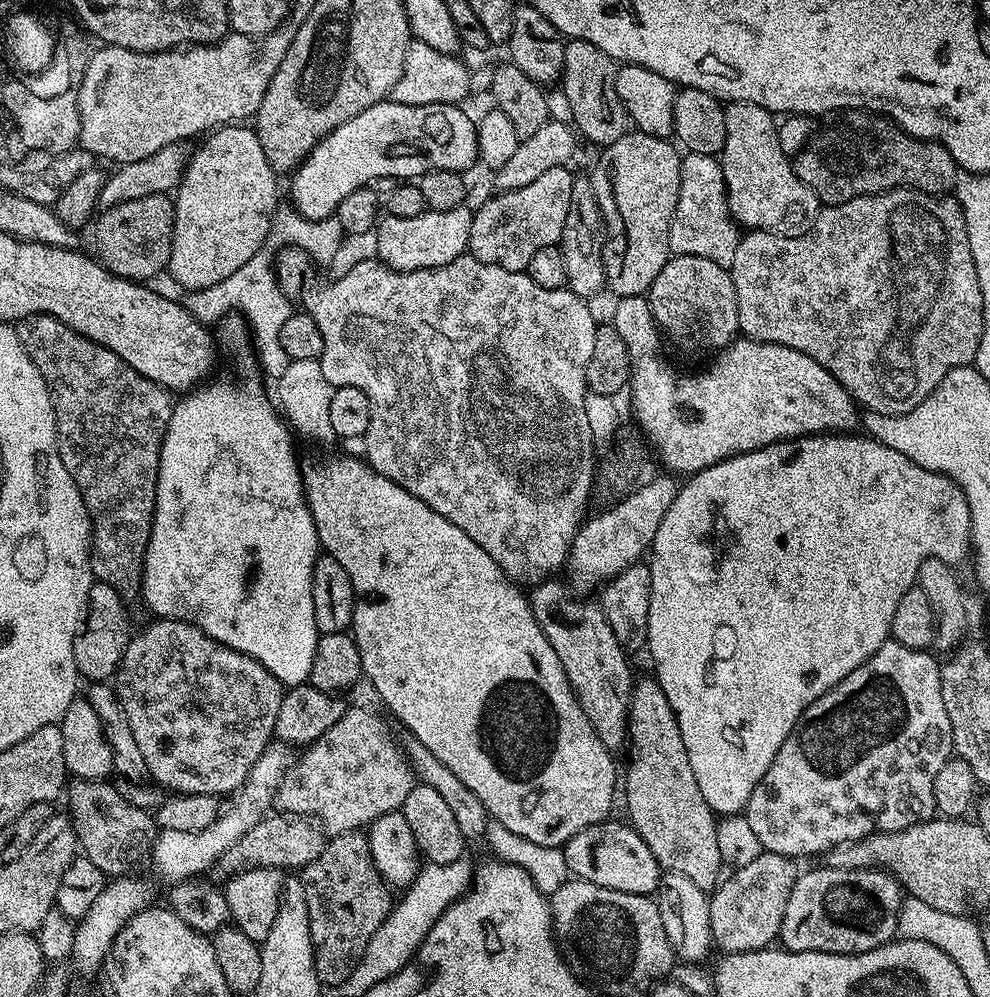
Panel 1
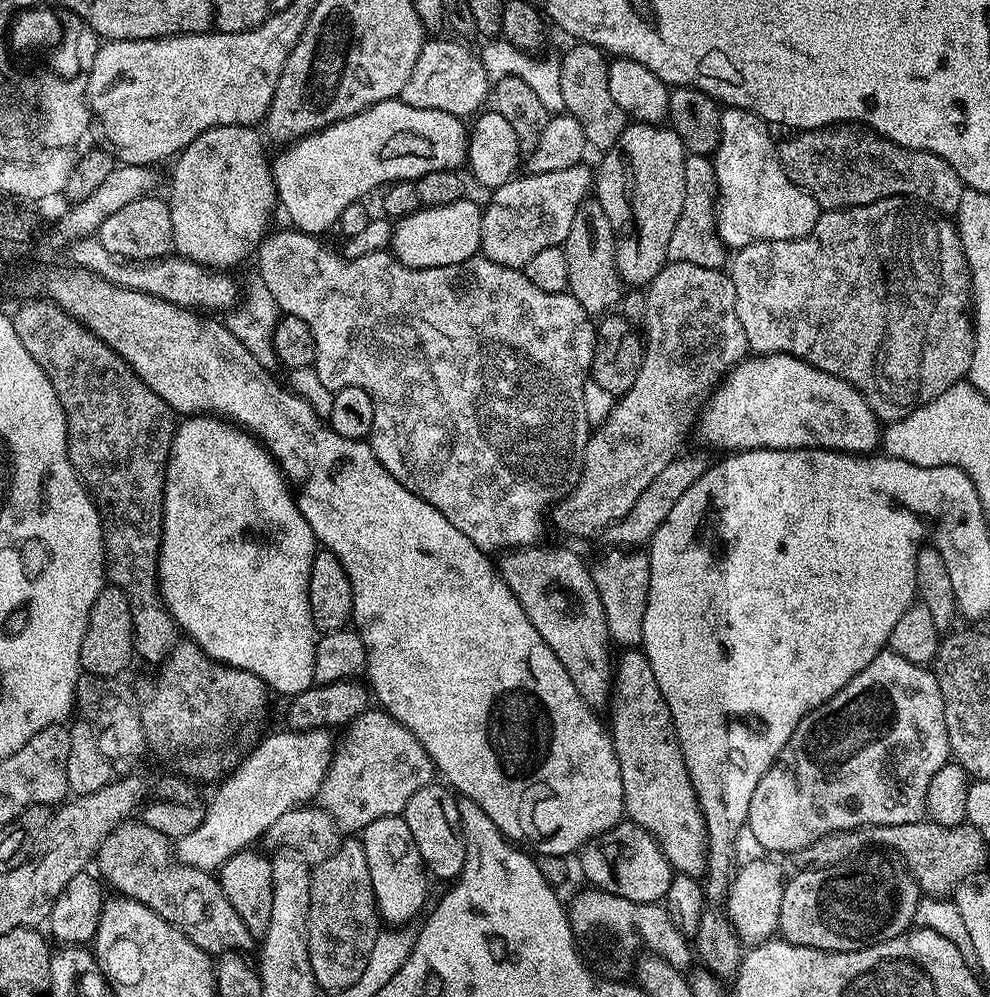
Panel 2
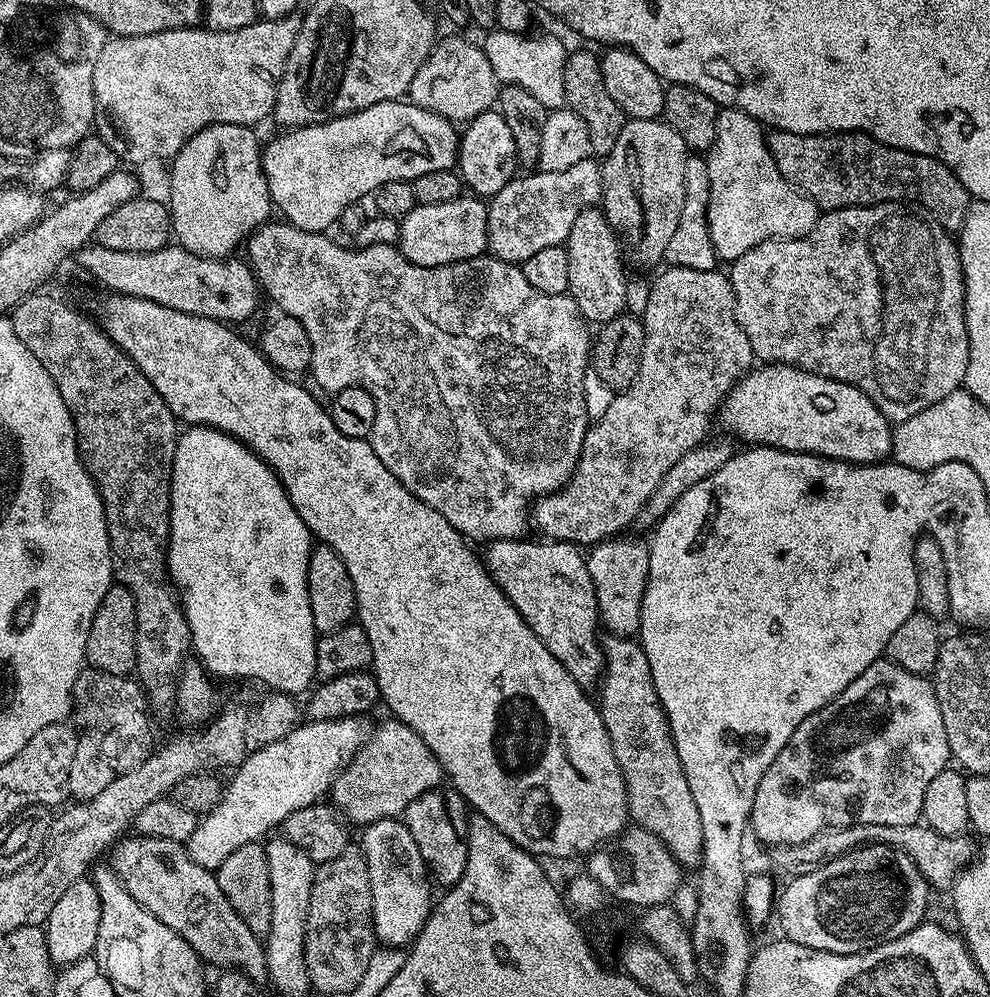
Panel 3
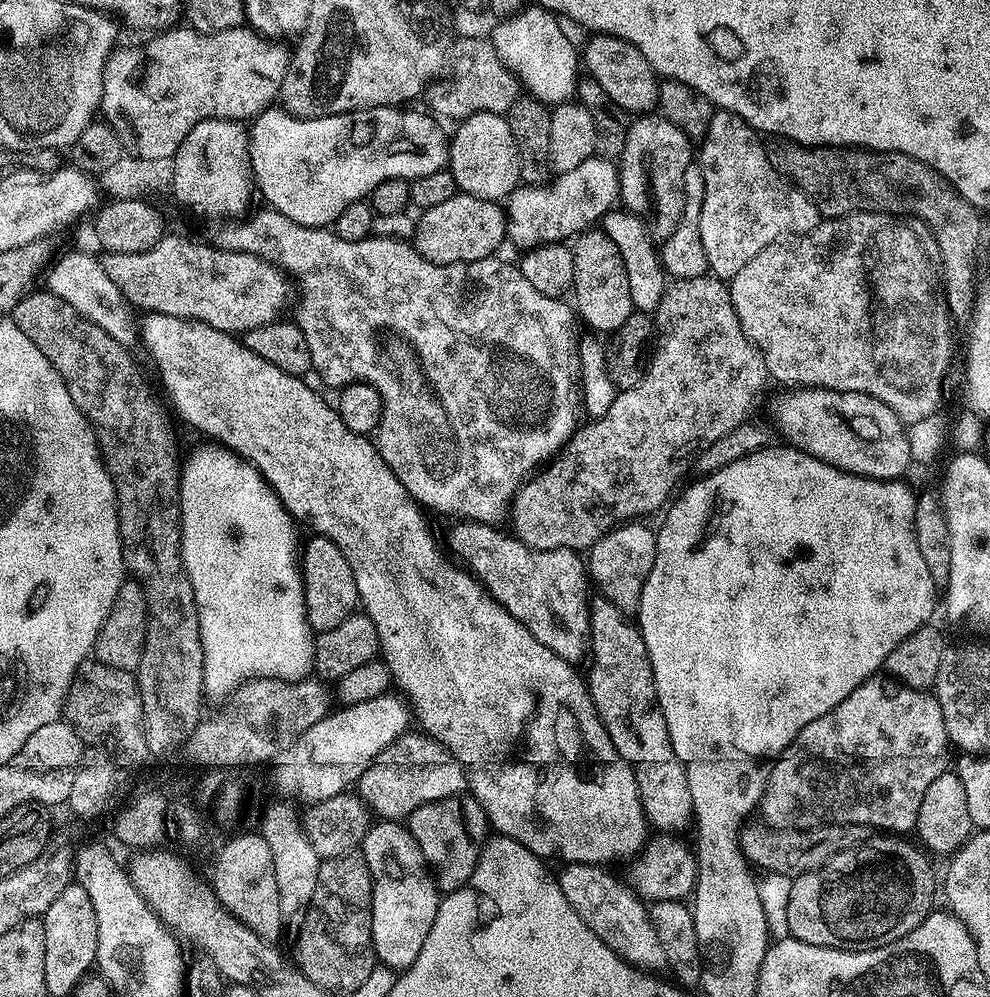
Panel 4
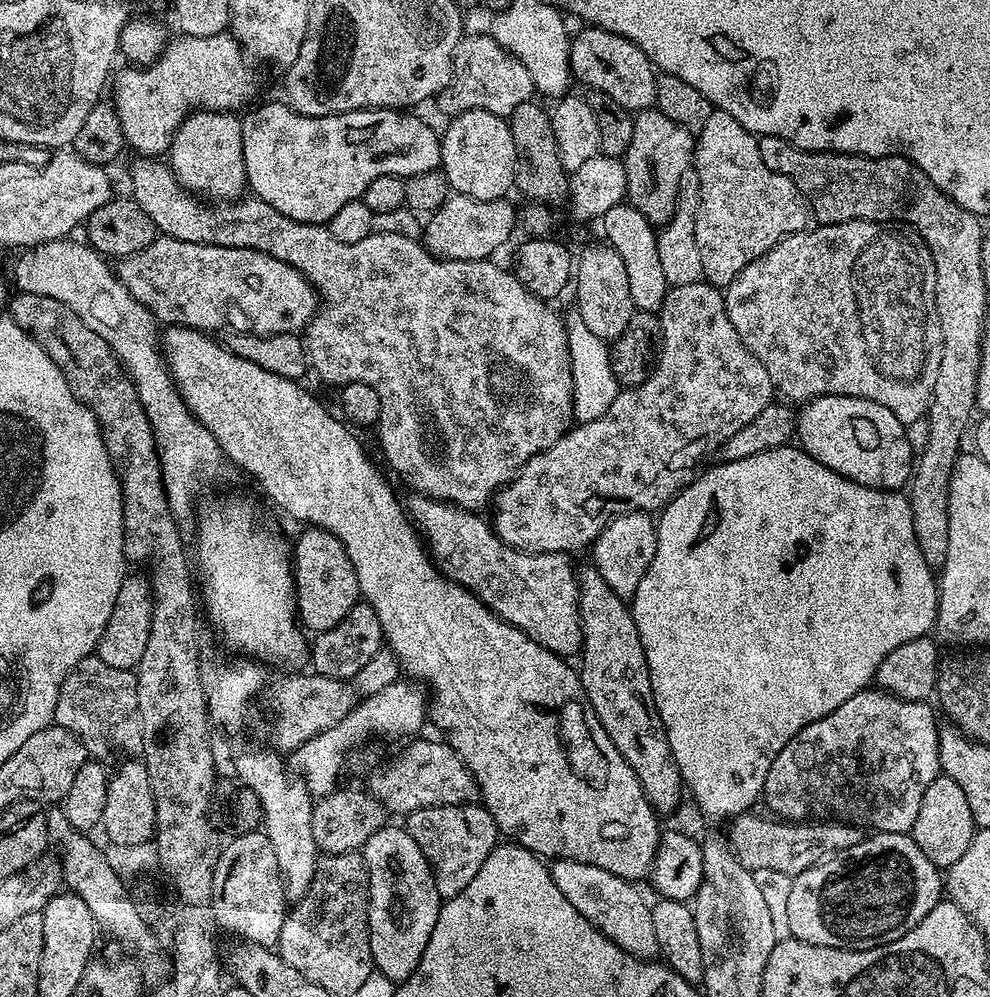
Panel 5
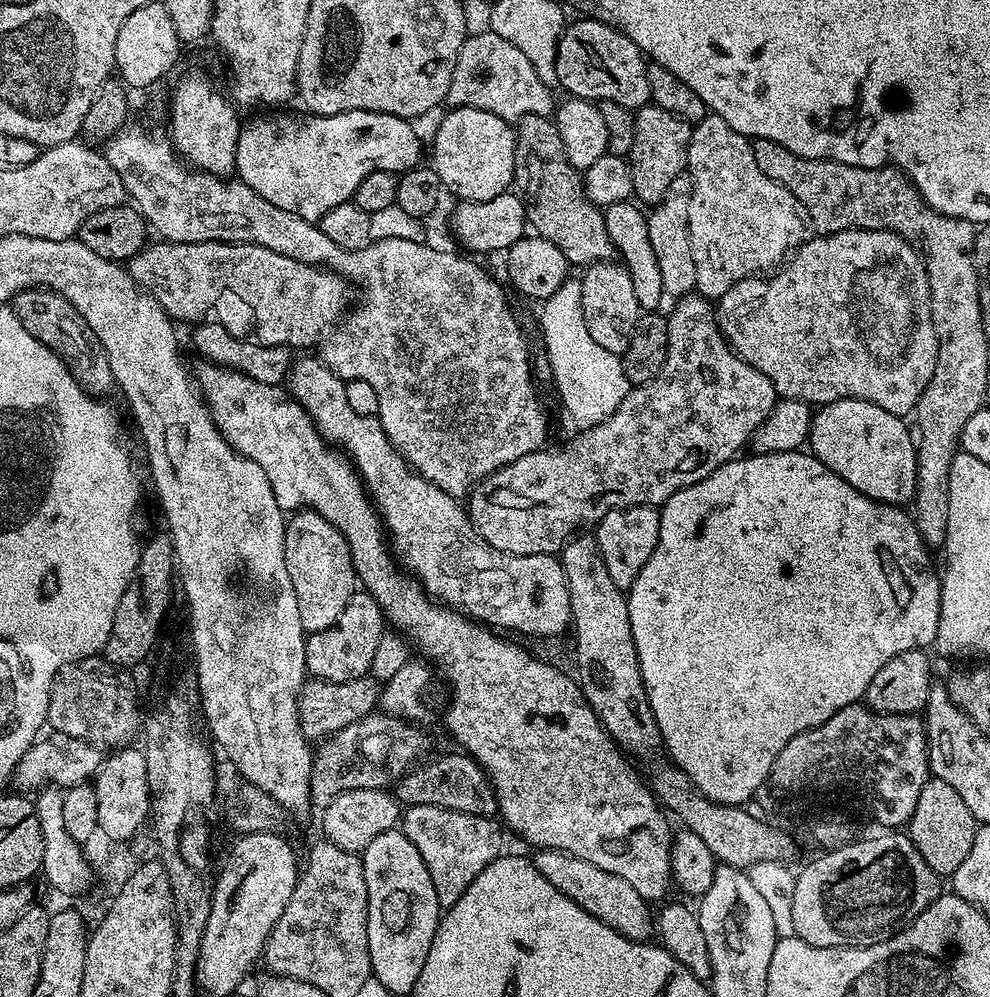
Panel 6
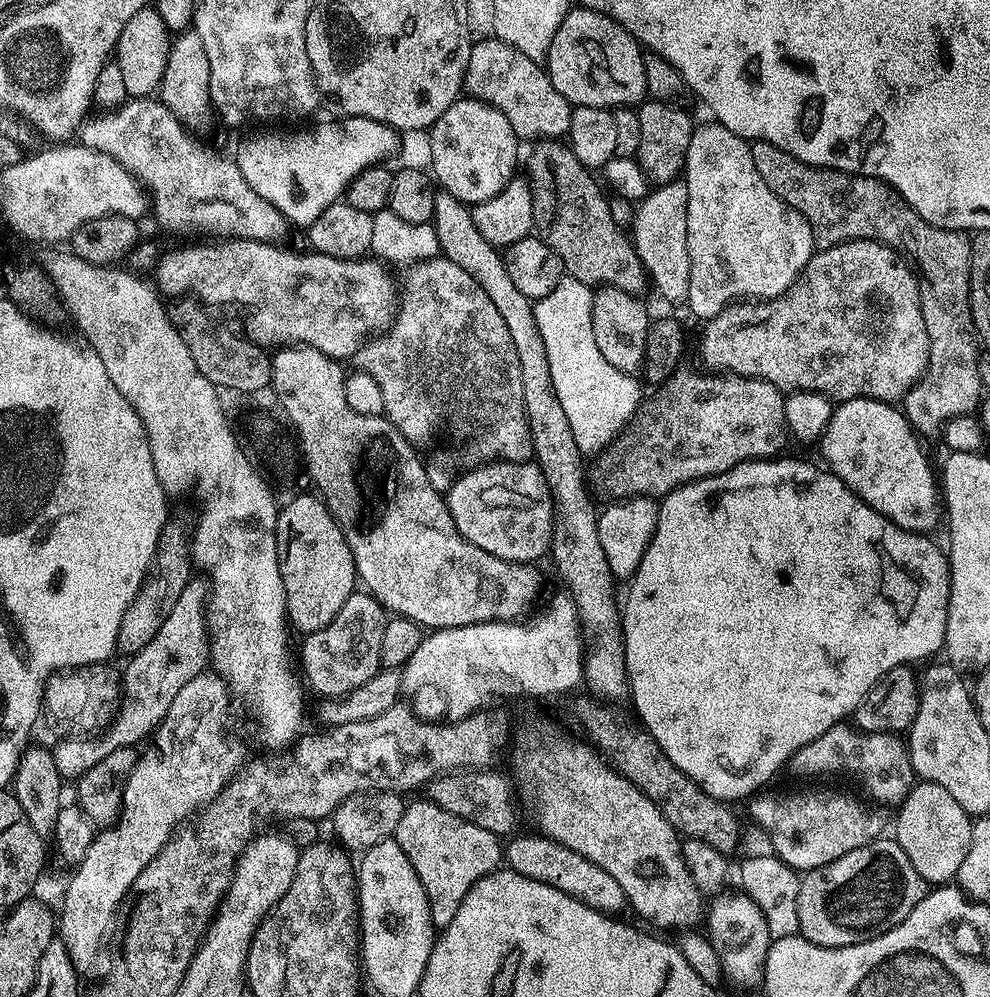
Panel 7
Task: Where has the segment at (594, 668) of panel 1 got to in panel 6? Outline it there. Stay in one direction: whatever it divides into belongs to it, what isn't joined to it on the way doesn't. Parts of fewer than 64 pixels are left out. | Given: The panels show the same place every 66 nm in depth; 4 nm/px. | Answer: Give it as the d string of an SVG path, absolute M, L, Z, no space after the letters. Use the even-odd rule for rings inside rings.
M312 354L301 355L304 357L301 360L299 357L289 368L286 391L304 407L321 438L329 445L342 450L344 455L351 459L353 468L363 480L369 497L382 517L391 551L429 597L463 612L481 625L491 626L496 630L509 628L510 631L521 632L524 636L560 636L563 632L567 633L572 622L570 590L566 586L566 574L559 559L556 556L506 554L484 543L470 522L467 507L457 497L446 494L446 490L438 490L438 486L426 482L426 478L413 472L402 458L402 454L398 454L398 450L394 450L394 446L388 441L379 415L354 414L350 401L346 398L345 381L330 371L315 355L308 355Z

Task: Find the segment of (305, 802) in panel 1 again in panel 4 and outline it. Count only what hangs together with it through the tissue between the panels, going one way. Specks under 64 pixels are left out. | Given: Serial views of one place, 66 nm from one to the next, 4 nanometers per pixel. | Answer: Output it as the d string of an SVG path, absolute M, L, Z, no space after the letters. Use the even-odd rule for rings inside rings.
M408 730L397 737L392 744L386 746L372 760L372 763L354 785L361 803L368 808L369 813L376 815L377 812L377 817L380 820L407 821L409 814L414 810L418 810L418 806L422 806L426 802L441 800L442 798L459 796L465 791L464 769L460 767L460 764L453 759L452 755L438 741L427 734L416 732Z

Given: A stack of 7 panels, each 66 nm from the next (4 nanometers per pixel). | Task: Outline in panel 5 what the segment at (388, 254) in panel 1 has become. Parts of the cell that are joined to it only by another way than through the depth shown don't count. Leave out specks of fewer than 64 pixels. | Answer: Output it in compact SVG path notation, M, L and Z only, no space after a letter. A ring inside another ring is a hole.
M459 194L449 195L448 201L443 204L439 210L431 213L431 215L427 217L426 223L423 225L422 243L424 247L427 248L433 256L439 256L442 260L486 260L495 257L497 255L495 252L498 251L499 248L511 238L512 231L514 231L515 228L518 228L518 212L515 212L515 210L512 209L512 204L510 201L511 199L508 198L501 198L499 200L475 200L469 196L462 196Z

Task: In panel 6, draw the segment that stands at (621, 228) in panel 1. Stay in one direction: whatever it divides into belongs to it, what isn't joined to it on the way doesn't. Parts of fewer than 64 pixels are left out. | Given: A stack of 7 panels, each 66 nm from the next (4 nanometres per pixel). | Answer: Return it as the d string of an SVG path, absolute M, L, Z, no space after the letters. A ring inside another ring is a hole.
M651 102L639 109L635 118L634 146L627 157L632 175L632 194L641 205L654 206L666 194L670 182L685 175L693 125Z

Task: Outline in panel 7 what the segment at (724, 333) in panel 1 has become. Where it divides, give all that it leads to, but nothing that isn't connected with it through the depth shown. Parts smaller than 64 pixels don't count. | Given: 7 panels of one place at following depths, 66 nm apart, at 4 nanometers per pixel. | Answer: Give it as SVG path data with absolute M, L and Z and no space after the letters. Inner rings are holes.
M677 370L664 381L659 389L660 397L657 400L645 399L637 408L636 413L628 421L626 427L599 453L600 461L596 464L596 484L605 492L608 498L631 498L634 496L650 496L653 498L663 498L674 489L680 488L684 484L689 484L695 480L701 480L707 476L717 476L734 466L744 464L748 460L759 460L761 458L772 458L786 440L786 429L784 426L784 397L785 393L775 388L770 382L765 380L753 380L750 376L738 376L735 374L712 374L716 376L703 376L700 372L683 372ZM497 462L477 466L451 481L446 493L448 509L458 530L474 546L515 564L532 564L539 556L547 557L552 546L554 503L546 486L544 472L535 462Z

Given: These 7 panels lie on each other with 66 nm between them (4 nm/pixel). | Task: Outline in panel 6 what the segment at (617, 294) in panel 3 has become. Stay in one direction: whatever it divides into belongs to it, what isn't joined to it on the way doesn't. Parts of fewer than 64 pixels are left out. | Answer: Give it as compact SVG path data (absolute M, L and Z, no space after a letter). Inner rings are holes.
M618 262L589 264L583 272L584 276L579 277L579 282L582 286L582 314L586 330L590 330L590 338L594 338L602 350L623 354L628 349L632 331L642 314L630 274Z

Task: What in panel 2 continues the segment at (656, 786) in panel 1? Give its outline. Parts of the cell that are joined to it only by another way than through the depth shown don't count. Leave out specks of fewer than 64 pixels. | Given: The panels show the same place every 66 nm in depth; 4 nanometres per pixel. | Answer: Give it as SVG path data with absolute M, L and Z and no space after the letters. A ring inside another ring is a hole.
M624 650L619 653L614 664L611 708L610 735L618 758L618 770L622 774L622 794L627 819L656 839L656 844L670 862L673 873L703 877L703 872L707 870L708 864L710 865L706 822L694 786L690 782L686 762L682 758L682 746L674 730L674 718L670 714L670 706L666 706L666 698L662 698L662 690L658 690L654 670L650 670L650 662L644 657L643 651Z

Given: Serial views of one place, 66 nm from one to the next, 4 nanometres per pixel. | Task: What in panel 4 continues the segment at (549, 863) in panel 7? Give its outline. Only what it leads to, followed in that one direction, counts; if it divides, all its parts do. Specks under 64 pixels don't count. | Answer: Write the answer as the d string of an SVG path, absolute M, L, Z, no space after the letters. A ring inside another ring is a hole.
M595 864L563 865L558 879L558 891L570 902L573 913L582 924L590 926L614 954L618 954L633 968L647 974L664 974L669 971L666 950L658 942L658 930L652 924L649 905L632 891L627 883L615 880L609 869Z

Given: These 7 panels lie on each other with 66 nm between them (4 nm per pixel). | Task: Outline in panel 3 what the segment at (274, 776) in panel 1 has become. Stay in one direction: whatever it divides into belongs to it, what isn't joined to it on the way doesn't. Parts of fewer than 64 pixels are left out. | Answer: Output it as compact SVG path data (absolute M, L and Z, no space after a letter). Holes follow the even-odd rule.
M359 717L314 720L299 723L277 742L268 743L245 757L217 806L205 815L186 841L192 861L215 870L239 847L257 843L271 827L276 829L292 813L321 801L331 789L337 773L364 740Z

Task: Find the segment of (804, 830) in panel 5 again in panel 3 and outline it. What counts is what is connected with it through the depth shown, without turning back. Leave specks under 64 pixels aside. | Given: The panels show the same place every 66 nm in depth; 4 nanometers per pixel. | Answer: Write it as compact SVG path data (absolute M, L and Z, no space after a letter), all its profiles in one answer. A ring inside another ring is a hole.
M851 824L845 828L827 828L814 838L806 838L806 842L797 844L778 844L771 849L772 864L780 872L785 872L785 877L810 874L830 862L834 858L845 856L853 848L867 846L869 844L886 844L890 848L897 848L899 852L905 852L918 866L918 870L928 880L933 889L951 885L963 868L967 868L974 859L973 837L968 834L958 836L943 836L938 834L927 824L911 824L910 826L878 826L877 824Z

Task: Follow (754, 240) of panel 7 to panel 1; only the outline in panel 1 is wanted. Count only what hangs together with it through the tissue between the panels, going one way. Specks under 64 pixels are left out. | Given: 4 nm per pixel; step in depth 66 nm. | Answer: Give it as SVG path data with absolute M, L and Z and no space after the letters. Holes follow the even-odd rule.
M732 102L724 109L726 114L726 142L720 151L719 161L724 179L724 189L728 192L728 210L737 225L748 230L773 232L779 236L801 236L814 226L821 210L818 194L798 178L793 161L778 146L778 120L773 113L762 106L750 102Z

